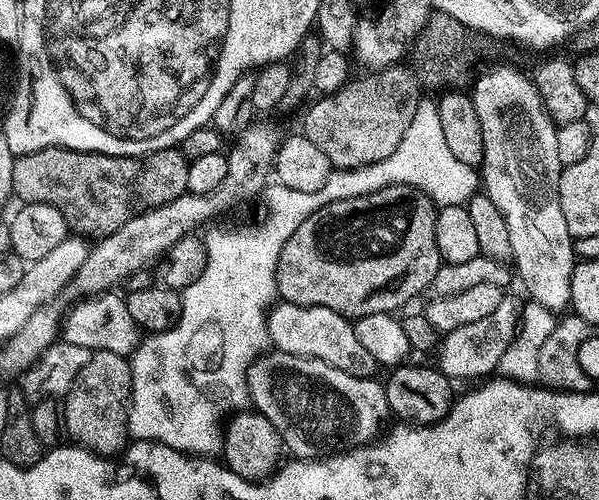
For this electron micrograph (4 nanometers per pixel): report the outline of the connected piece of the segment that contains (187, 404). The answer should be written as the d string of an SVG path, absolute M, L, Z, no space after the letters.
M428 97L421 98L406 133L402 133L402 141L398 141L398 149L394 149L386 161L334 169L326 177L326 185L314 193L298 193L298 189L290 189L279 181L273 182L262 192L262 199L268 202L268 208L260 223L248 223L241 231L227 231L224 227L217 231L209 230L209 235L203 236L206 267L202 269L198 281L184 288L180 297L179 321L169 331L158 331L141 338L140 346L130 356L133 385L132 406L128 408L129 436L136 441L161 443L185 455L215 456L222 447L222 420L229 413L243 411L249 406L248 366L270 343L266 312L278 295L276 266L286 241L290 241L294 229L298 229L298 225L302 225L302 221L306 221L306 217L310 217L322 205L330 201L342 201L346 197L360 197L362 193L374 193L395 183L425 191L437 208L467 204L481 186L481 174L477 168L466 165L466 161L458 161L458 157L450 153L446 137L442 134L441 122L438 121L436 103L428 100Z

